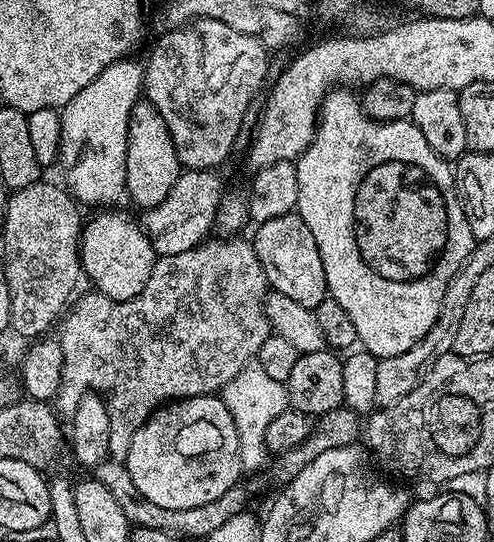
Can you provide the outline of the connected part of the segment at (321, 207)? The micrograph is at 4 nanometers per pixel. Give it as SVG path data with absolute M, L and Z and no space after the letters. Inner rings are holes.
M334 89L322 101L318 113L318 129L314 140L308 145L303 155L296 160L296 181L300 181L300 197L296 213L312 229L312 237L316 237L316 249L320 249L320 261L324 261L324 277L329 298L340 303L341 308L351 317L356 333L357 342L365 350L370 351L378 359L396 357L396 353L408 353L412 345L416 345L436 325L436 317L442 312L444 293L455 273L462 268L466 258L474 252L476 240L468 225L468 217L464 213L462 203L458 200L458 189L454 185L454 173L451 164L441 159L424 141L424 133L416 129L409 119L380 121L366 115L362 100L350 89Z

